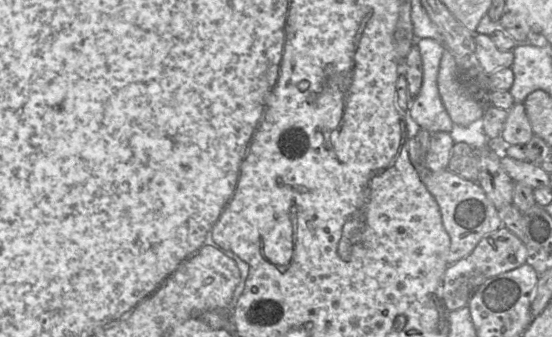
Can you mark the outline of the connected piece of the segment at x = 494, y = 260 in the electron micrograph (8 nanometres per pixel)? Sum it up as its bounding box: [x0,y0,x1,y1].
[442,226,527,311]

